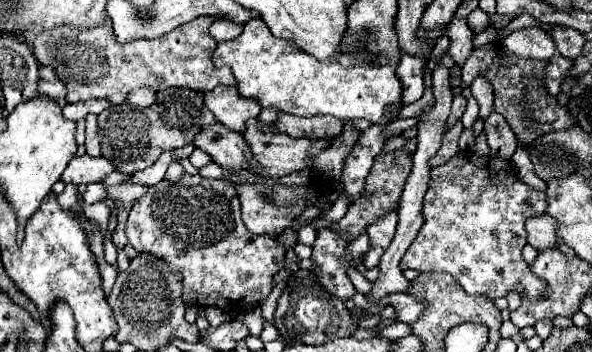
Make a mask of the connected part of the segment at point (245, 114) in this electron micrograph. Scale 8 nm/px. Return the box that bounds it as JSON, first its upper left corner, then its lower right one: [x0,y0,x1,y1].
[205,86,261,132]

